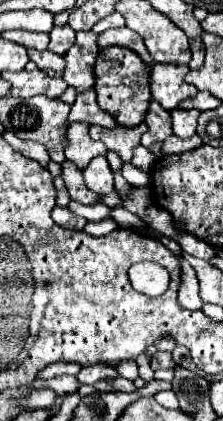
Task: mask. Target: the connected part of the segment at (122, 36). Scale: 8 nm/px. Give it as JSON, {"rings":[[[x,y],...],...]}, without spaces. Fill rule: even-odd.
{"rings":[[[122,26],[122,28],[110,28],[110,30],[102,32],[102,34],[98,34],[98,46],[100,48],[106,48],[106,46],[124,46],[124,48],[134,50],[148,66],[154,64],[152,58],[150,58],[150,54],[148,54],[148,50],[146,50],[146,46],[144,46],[144,42],[142,42],[142,38],[134,30],[130,30],[126,26]]]}

